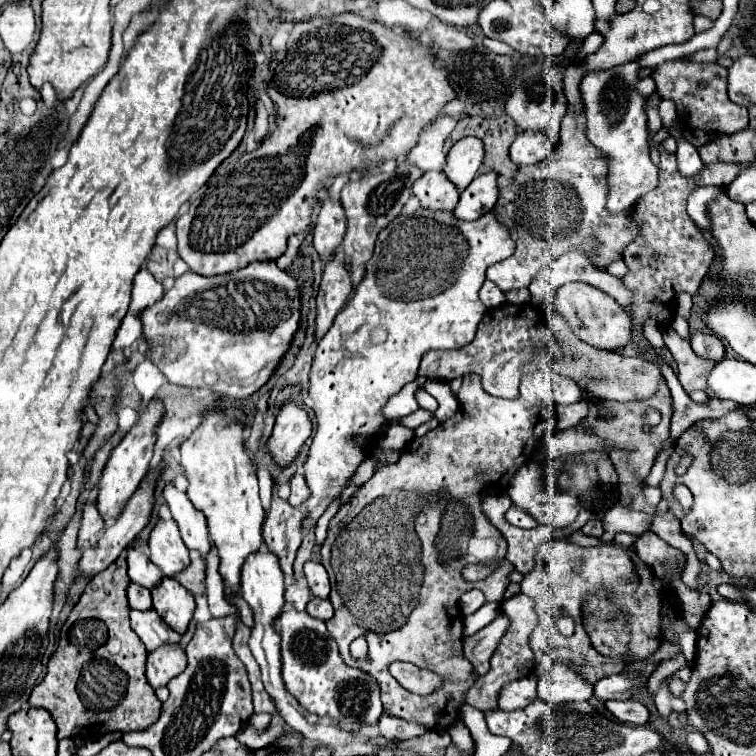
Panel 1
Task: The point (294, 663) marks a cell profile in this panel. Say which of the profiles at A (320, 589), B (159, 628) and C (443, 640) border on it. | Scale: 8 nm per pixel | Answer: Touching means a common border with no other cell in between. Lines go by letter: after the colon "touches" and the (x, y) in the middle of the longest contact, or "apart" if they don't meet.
A: apart
B: apart
C: touches (355, 666)

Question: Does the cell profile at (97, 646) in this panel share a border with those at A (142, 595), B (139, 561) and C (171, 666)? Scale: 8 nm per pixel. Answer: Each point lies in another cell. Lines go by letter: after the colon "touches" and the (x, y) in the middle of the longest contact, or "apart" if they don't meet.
A: touches (127, 597)
B: touches (127, 567)
C: touches (145, 673)

